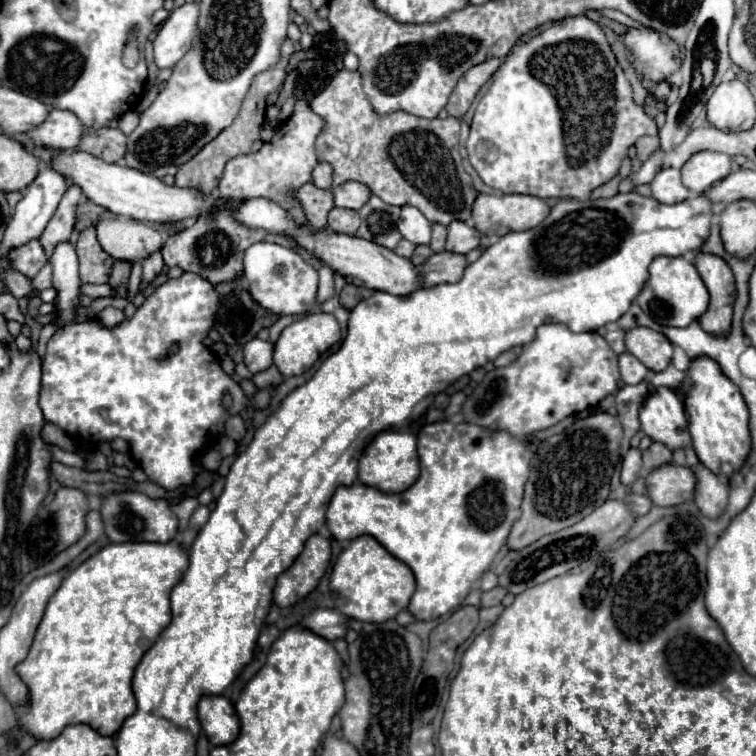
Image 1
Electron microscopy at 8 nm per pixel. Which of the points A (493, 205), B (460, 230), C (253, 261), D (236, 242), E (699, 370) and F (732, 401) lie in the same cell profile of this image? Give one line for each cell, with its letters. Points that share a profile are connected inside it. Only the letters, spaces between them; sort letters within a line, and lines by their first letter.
A
B
C
D
E F

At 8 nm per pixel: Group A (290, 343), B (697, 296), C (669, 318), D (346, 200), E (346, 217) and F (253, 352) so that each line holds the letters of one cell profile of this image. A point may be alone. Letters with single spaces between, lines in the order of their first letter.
A
B C
D
E
F

